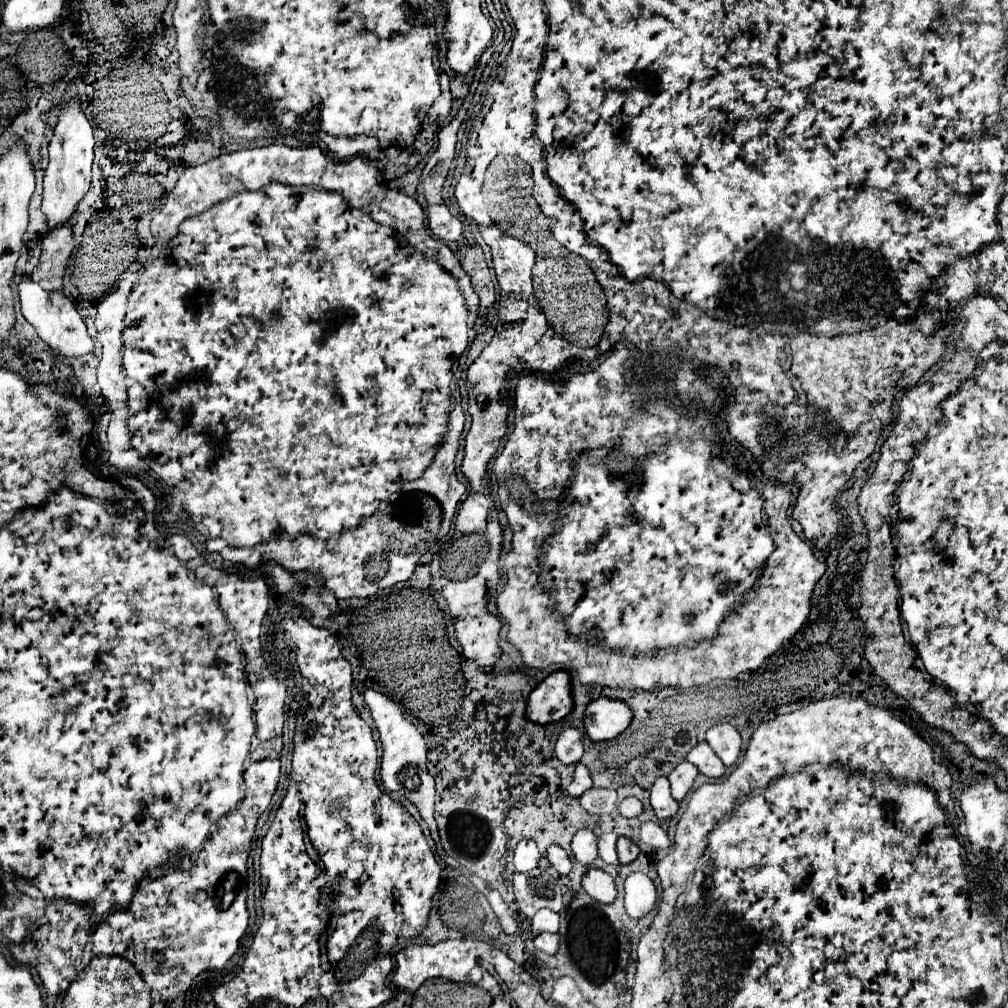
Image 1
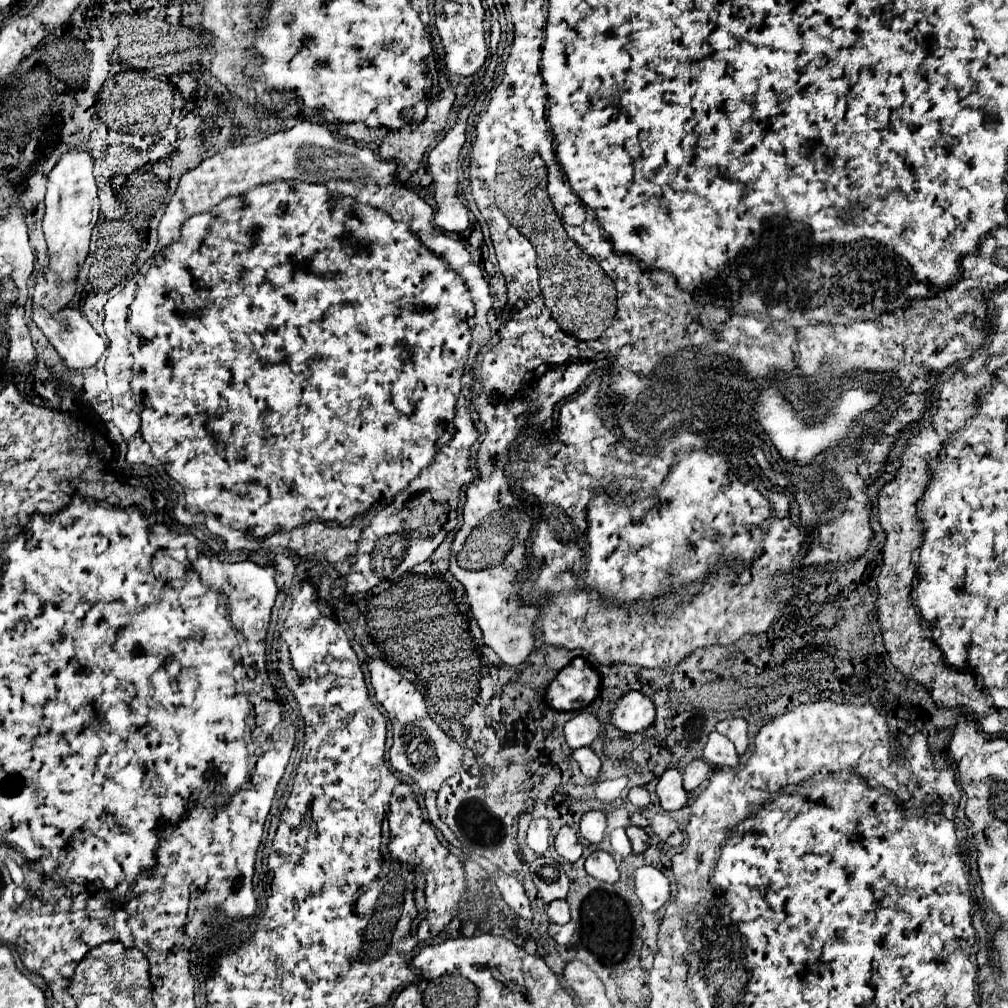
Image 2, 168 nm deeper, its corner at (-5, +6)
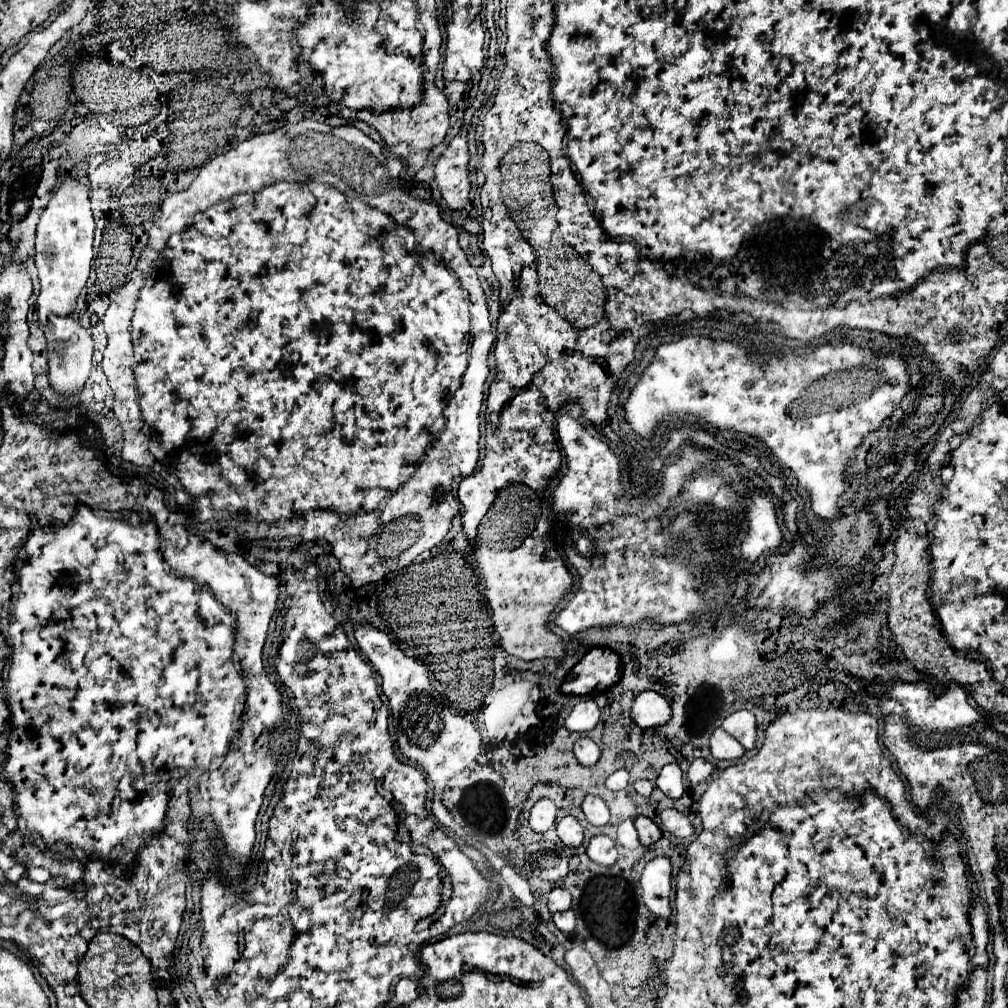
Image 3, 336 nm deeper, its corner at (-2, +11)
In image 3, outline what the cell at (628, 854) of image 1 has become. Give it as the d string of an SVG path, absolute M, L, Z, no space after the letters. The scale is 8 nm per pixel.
M637 817L635 819L635 829L639 833L641 845L645 845L645 847L659 841L659 837L661 837L661 829L649 817Z

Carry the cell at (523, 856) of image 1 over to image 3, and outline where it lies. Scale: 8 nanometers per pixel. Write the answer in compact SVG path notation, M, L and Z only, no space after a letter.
M541 799L533 805L531 815L529 815L529 827L535 833L545 833L549 827L555 825L555 811L557 807L549 799Z

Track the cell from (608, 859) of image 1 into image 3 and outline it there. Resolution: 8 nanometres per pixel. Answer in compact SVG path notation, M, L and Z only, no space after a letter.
M625 819L621 825L619 825L619 831L617 831L617 841L627 847L627 849L637 849L639 847L639 839L637 839L637 831L633 827L633 819Z

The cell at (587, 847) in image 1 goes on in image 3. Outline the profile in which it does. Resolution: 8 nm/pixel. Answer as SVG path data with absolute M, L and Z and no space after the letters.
M587 795L583 801L583 813L591 825L603 827L609 823L609 809L601 797Z

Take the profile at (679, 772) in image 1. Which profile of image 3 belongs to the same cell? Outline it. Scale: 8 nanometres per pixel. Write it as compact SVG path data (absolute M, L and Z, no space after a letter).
M695 759L687 771L687 779L695 785L695 783L701 783L701 781L707 781L711 777L711 773L715 771L715 767L705 761L705 759Z

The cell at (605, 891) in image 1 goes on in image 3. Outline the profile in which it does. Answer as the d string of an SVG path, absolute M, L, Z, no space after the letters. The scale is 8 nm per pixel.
M595 835L587 845L587 857L599 865L611 867L617 859L615 843L607 835Z

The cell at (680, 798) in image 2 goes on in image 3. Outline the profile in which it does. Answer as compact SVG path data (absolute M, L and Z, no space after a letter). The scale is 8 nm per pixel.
M671 763L671 765L665 765L657 777L657 787L671 799L679 799L683 795L683 781L681 781L683 773L679 769L677 763Z

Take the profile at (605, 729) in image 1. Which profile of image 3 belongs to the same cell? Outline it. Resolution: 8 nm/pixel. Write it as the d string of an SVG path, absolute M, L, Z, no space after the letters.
M643 691L635 697L631 705L631 719L635 725L647 729L647 727L659 727L667 723L671 717L671 707L667 699L655 691Z

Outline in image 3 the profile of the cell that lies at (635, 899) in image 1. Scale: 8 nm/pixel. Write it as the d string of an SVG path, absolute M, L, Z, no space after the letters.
M667 857L651 859L641 875L643 903L659 917L669 917L669 893L671 893L671 863Z

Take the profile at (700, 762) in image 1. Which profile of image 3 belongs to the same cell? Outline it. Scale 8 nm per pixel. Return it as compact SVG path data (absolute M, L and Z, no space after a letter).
M715 729L709 739L709 749L715 759L739 759L743 757L745 749L739 741L727 735L723 729Z

